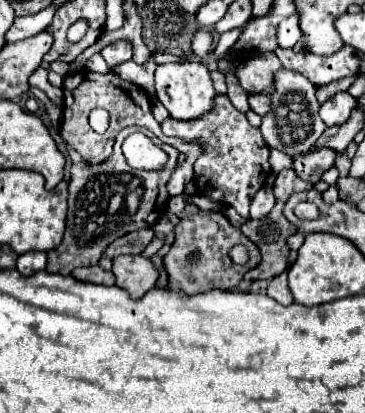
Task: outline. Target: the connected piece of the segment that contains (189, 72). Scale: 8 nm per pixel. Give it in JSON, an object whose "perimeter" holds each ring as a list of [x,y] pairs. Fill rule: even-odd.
{"perimeter":[[[190,61],[190,63],[164,63],[164,65],[156,67],[154,87],[156,87],[158,101],[168,109],[170,117],[174,117],[178,121],[198,119],[202,113],[214,109],[214,95],[216,95],[216,91],[212,87],[210,73],[198,61]]]}

